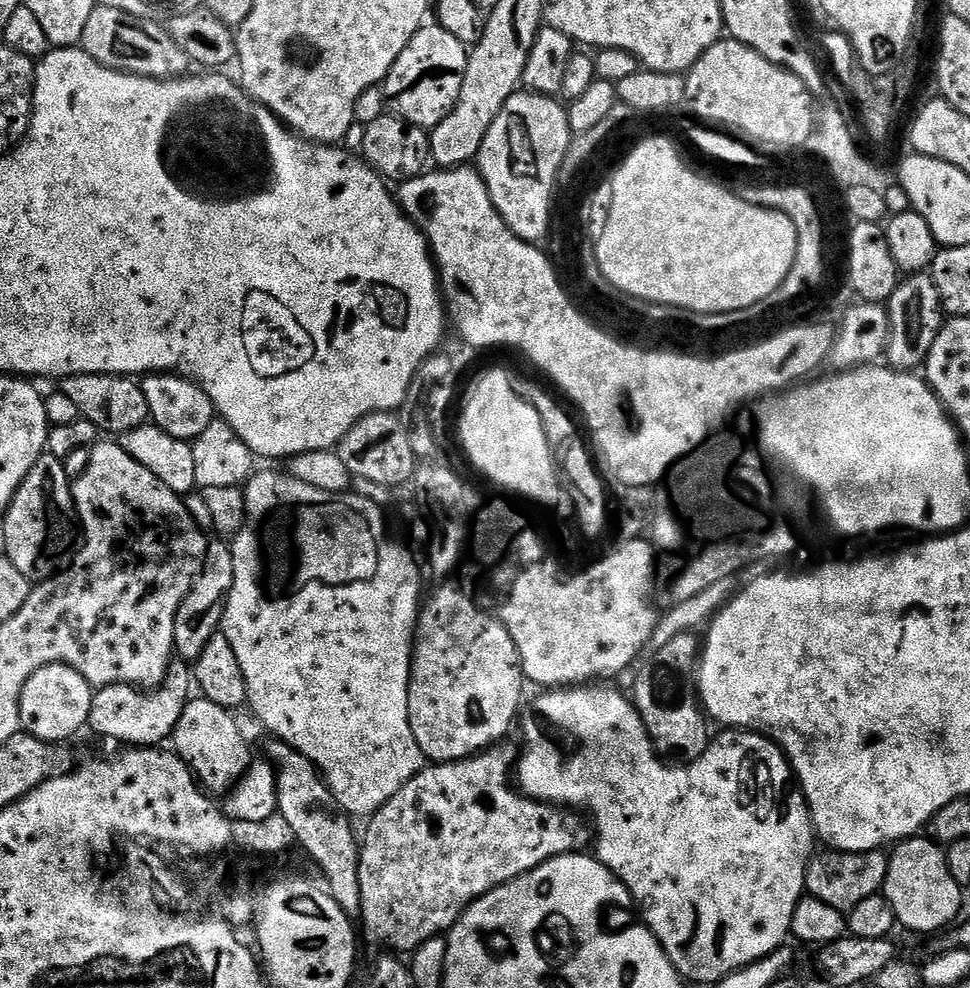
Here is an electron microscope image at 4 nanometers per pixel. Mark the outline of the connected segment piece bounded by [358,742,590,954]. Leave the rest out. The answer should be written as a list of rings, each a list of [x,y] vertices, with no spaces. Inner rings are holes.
[[[497,742],[491,748],[485,748],[474,756],[468,756],[465,760],[450,760],[447,762],[432,762],[421,768],[420,773],[390,802],[386,802],[367,821],[368,829],[362,832],[360,840],[360,865],[358,866],[358,882],[362,886],[362,906],[360,907],[359,923],[364,923],[364,936],[372,944],[385,944],[385,949],[396,954],[411,954],[416,951],[422,942],[430,938],[447,933],[458,922],[462,912],[465,912],[479,896],[494,891],[498,886],[508,884],[518,879],[522,874],[542,866],[547,860],[553,860],[559,856],[571,856],[585,851],[584,848],[590,844],[590,828],[587,823],[579,820],[577,813],[572,810],[565,810],[560,806],[545,804],[542,800],[533,800],[531,796],[514,787],[514,765],[518,760],[517,749],[512,749],[508,742]]]

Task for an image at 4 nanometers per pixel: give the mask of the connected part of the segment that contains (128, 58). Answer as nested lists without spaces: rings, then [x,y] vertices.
[[[103,3],[93,10],[86,21],[86,31],[82,33],[80,44],[84,52],[102,66],[135,76],[174,80],[185,75],[190,68],[188,56],[178,50],[178,42],[170,38],[167,27],[161,21],[138,14],[126,14],[126,10]]]

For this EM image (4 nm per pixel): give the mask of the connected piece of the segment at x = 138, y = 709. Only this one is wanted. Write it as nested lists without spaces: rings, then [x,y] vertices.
[[[173,663],[166,686],[155,690],[137,690],[131,684],[111,684],[92,697],[87,727],[108,740],[121,740],[124,746],[160,746],[171,737],[178,718],[188,704],[190,668],[187,663]]]

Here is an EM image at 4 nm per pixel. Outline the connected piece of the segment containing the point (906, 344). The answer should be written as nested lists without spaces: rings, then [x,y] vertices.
[[[908,274],[899,281],[897,288],[886,301],[888,321],[892,331],[888,334],[886,360],[897,370],[916,370],[927,361],[930,346],[938,338],[940,328],[944,325],[946,313],[940,303],[940,295],[935,282],[928,274]]]

